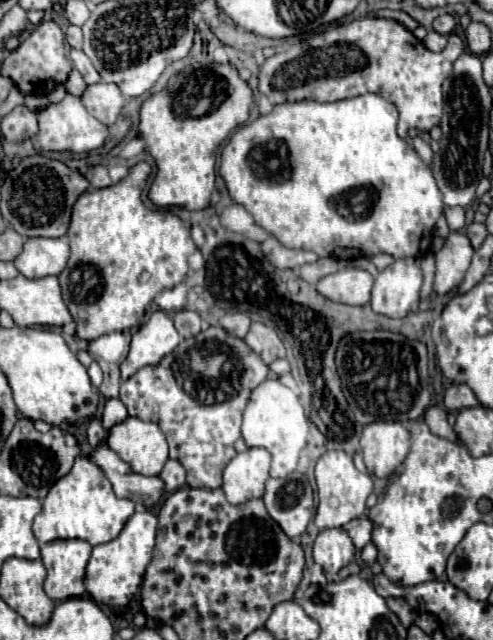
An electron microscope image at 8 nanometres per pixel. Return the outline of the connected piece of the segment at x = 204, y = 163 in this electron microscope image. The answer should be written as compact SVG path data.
M200 62L186 66L168 80L164 90L146 98L140 104L138 130L158 168L148 192L150 202L160 208L184 206L186 210L204 210L214 192L216 152L232 130L248 120L250 104L252 90L234 66Z

